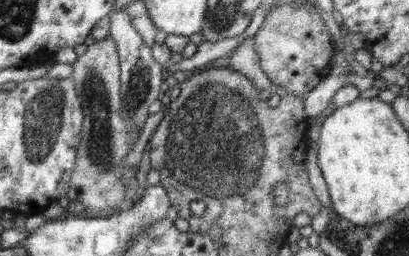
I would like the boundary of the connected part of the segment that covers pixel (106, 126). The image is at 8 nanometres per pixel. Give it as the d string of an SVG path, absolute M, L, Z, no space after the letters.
M105 38L88 46L87 52L72 64L71 77L82 104L84 121L75 171L69 179L66 195L70 201L83 202L86 208L95 212L111 211L118 207L124 210L131 201L125 195L126 184L120 182L124 170L122 162L137 141L141 126L130 124L130 120L122 116L120 60L113 38Z

